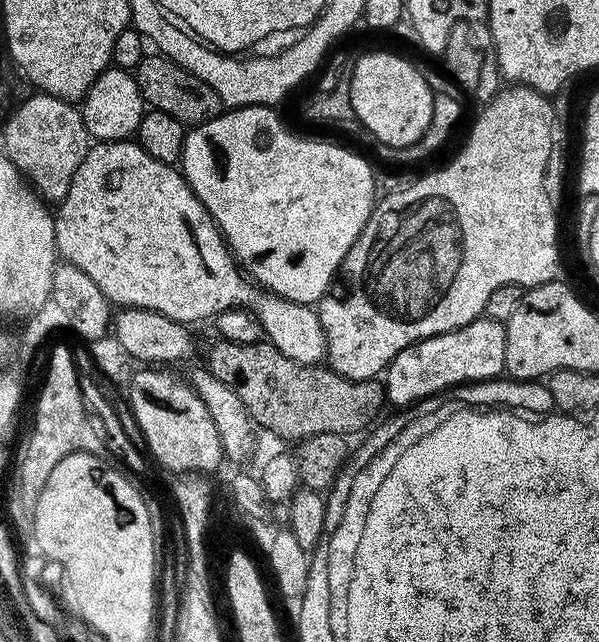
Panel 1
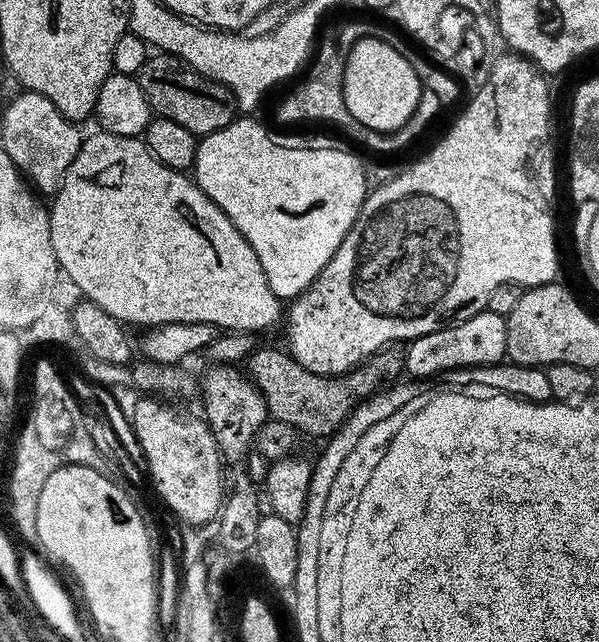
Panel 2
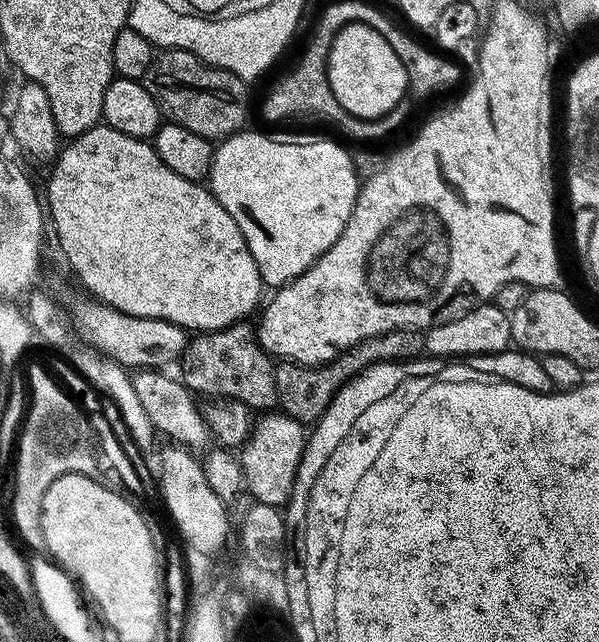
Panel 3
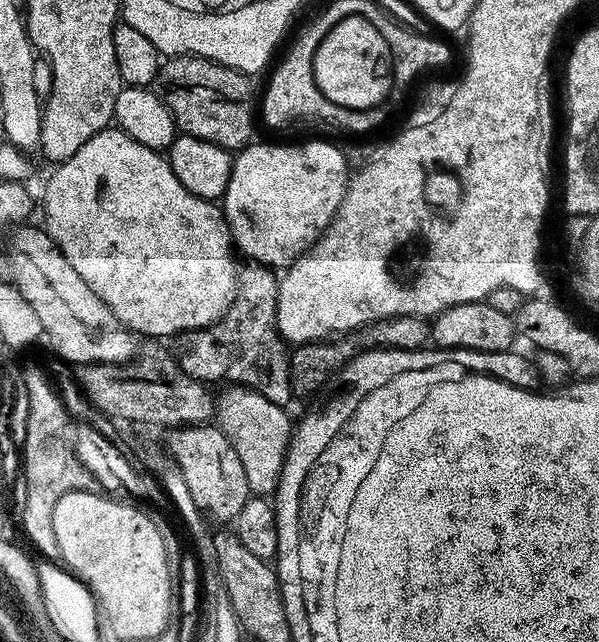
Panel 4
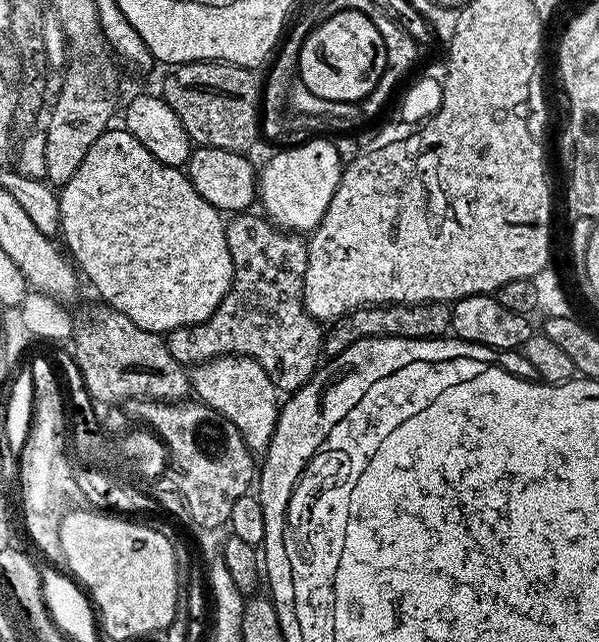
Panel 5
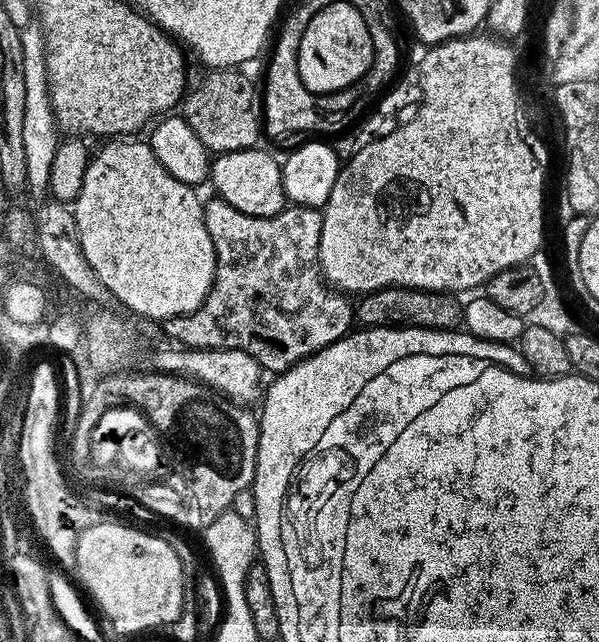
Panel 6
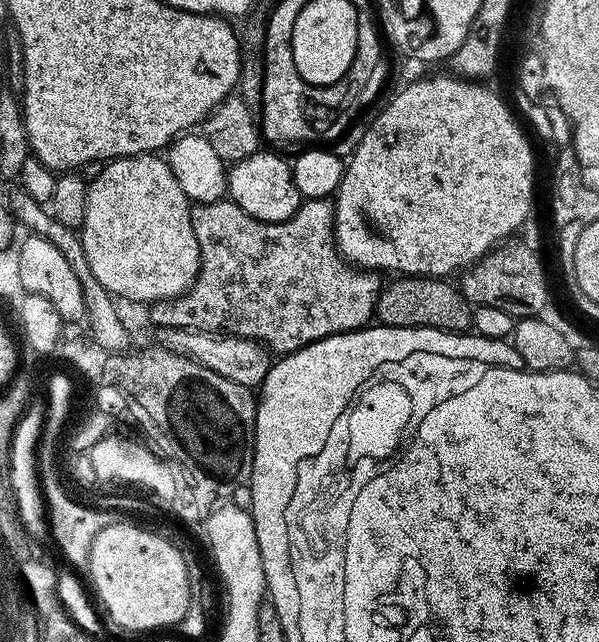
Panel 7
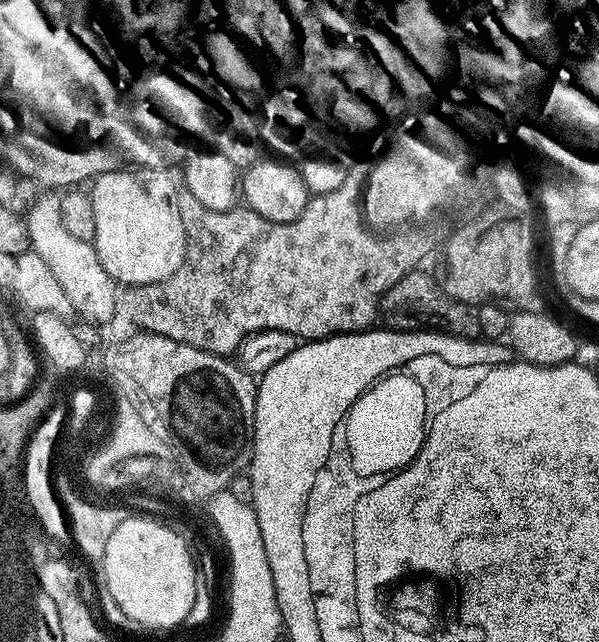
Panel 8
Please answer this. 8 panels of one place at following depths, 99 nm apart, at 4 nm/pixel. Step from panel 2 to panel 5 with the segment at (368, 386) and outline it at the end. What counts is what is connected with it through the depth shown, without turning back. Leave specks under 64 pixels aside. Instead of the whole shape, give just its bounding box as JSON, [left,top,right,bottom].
[323,302,452,358]

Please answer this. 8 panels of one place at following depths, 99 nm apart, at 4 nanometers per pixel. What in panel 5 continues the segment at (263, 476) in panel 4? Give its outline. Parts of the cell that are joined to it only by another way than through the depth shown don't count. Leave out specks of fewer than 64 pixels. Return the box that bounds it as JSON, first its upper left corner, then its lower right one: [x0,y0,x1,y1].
[189,355,280,452]

